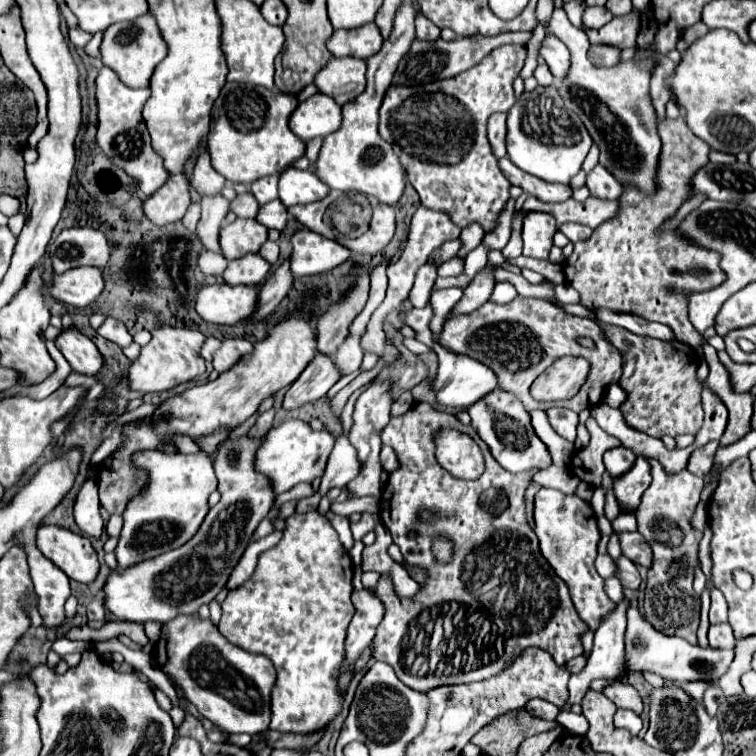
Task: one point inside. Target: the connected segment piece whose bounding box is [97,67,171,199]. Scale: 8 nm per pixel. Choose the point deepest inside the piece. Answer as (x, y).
(122, 134)

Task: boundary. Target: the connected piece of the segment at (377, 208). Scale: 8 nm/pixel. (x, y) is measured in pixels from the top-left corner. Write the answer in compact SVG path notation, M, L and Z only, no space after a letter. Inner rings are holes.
M371 197L371 207L373 207L373 219L371 227L367 233L363 233L357 239L347 239L345 247L349 247L353 253L365 253L365 255L377 255L381 253L389 241L395 235L395 211L389 205L379 203L377 199ZM385 245L385 247L383 247Z

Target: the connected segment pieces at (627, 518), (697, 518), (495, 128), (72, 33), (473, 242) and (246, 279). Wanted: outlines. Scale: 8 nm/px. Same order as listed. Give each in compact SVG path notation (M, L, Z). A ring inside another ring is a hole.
M621 513L619 517L615 517L611 521L613 525L613 531L615 533L621 533L621 531L637 531L637 521L635 521L635 515L631 513Z
M700 501L691 519L691 524L695 529L703 532L706 521L707 521L707 504Z
M497 113L497 115L491 115L489 127L487 127L487 137L497 157L505 155L505 133L507 133L505 121L507 121L507 113Z
M69 29L69 41L75 45L75 47L85 47L89 41L91 41L91 33L83 31L83 29Z
M469 223L467 227L463 227L463 229L461 229L461 235L459 235L461 249L457 251L457 255L455 255L455 257L465 259L465 257L467 257L467 253L469 253L471 249L475 249L475 247L481 243L483 235L485 235L485 231L483 231L483 227L481 227L479 223Z
M245 255L243 259L231 261L223 273L227 285L263 285L271 265L261 255Z

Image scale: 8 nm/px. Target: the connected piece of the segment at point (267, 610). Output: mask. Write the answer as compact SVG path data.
M317 511L303 515L293 513L285 519L283 539L269 551L261 553L253 579L249 579L243 587L227 593L221 605L223 617L217 625L219 631L233 645L239 645L251 653L267 655L277 669L277 679L271 691L271 729L311 733L325 727L339 713L341 697L337 691L337 677L345 659L345 631L355 611L351 603L351 577L351 557L343 549L329 519Z

